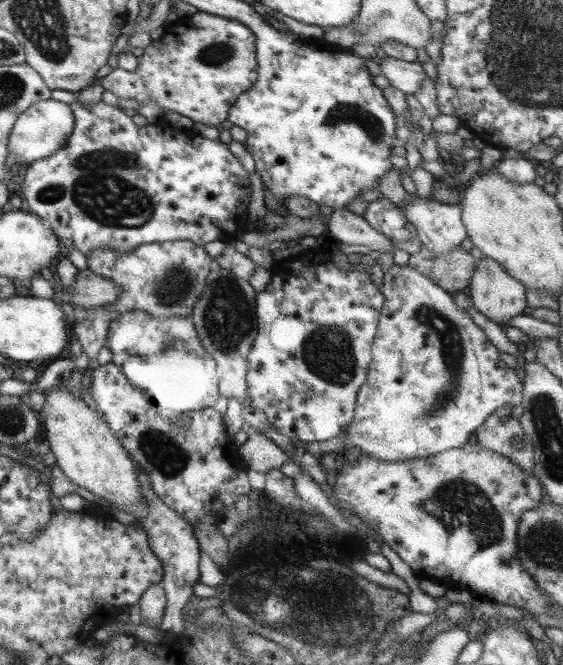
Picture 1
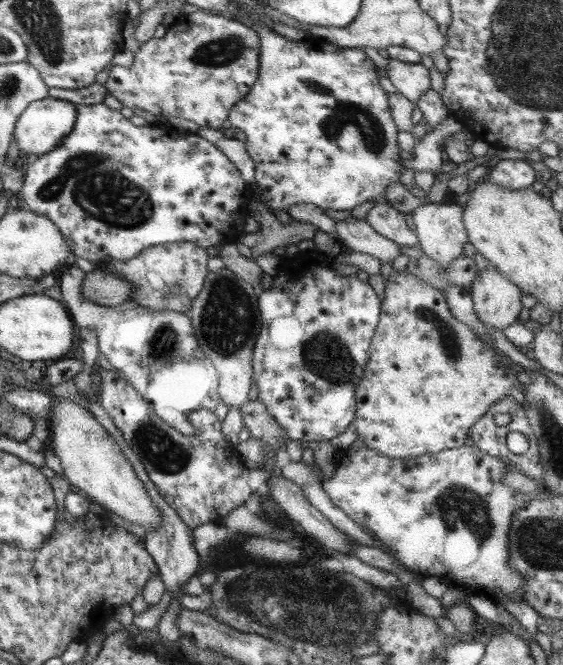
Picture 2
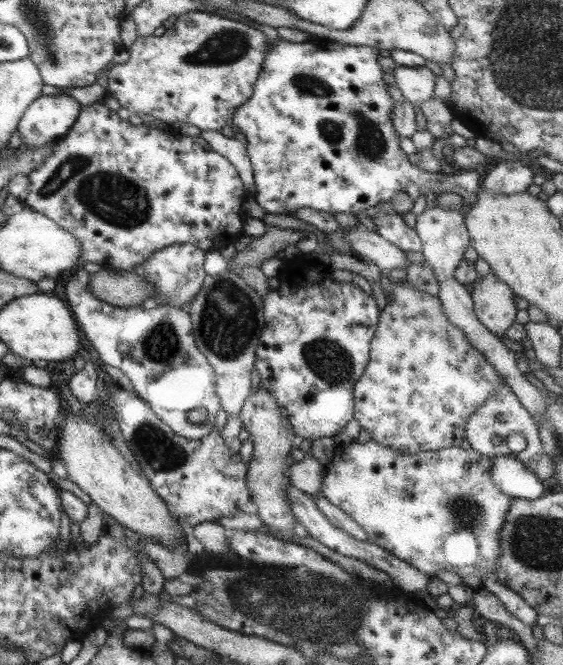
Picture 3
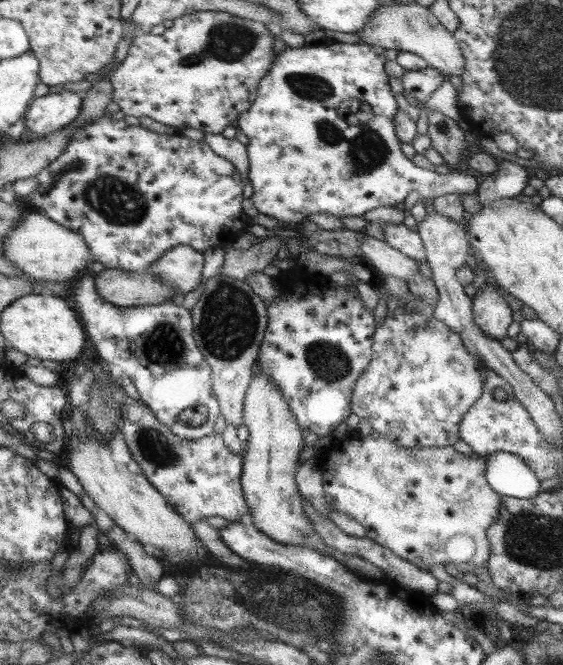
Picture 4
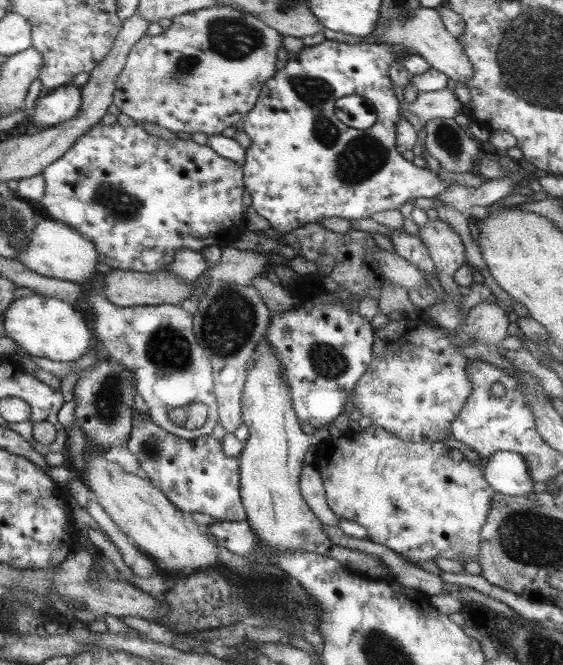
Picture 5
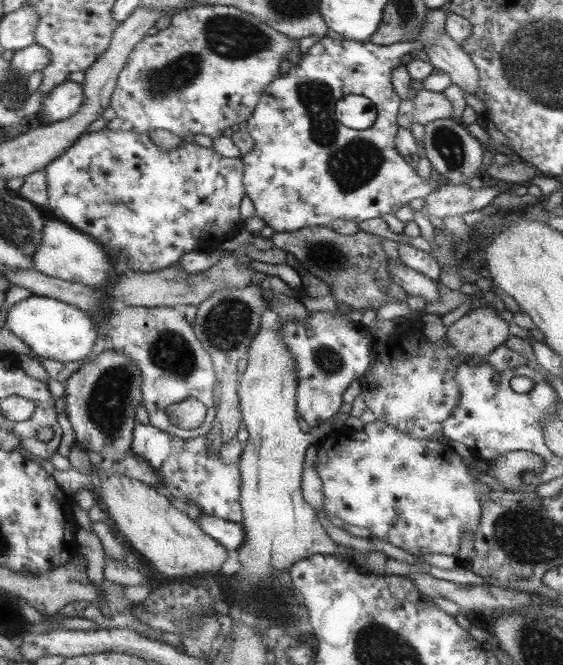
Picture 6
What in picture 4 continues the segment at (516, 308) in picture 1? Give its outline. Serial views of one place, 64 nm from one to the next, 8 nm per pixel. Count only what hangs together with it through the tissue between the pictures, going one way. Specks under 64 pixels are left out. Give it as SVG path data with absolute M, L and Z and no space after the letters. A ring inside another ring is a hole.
M486 283L486 287L476 292L471 298L472 321L485 336L501 341L506 336L507 326L512 321L511 309L493 286Z

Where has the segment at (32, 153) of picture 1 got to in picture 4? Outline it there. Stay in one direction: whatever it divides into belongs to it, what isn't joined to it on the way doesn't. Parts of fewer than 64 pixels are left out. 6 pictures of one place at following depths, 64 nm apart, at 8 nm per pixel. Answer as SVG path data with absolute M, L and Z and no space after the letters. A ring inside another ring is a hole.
M62 91L46 93L31 99L23 116L25 130L23 137L33 140L45 136L45 133L60 131L79 114L82 98L80 93Z

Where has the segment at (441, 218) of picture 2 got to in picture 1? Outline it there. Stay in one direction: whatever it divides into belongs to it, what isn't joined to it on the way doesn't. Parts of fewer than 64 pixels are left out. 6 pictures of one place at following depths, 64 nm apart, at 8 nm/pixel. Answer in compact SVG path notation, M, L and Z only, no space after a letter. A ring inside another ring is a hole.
M411 195L414 201L403 209L406 220L415 227L416 236L429 252L445 254L465 240L466 230L461 222L459 204L441 204Z

